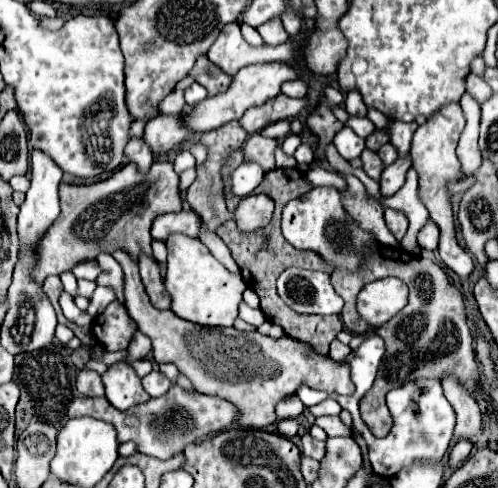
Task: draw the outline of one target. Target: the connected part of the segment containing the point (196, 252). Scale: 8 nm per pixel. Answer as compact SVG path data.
M174 234L166 240L166 246L168 272L164 284L172 296L172 310L176 316L200 326L232 326L238 318L242 294L248 288L242 276L228 272L198 238Z

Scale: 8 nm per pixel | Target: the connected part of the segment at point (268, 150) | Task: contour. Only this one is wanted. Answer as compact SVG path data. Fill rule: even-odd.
M250 134L248 140L244 142L244 162L256 162L260 164L266 172L274 170L274 148L278 146L276 140L264 138L262 134Z

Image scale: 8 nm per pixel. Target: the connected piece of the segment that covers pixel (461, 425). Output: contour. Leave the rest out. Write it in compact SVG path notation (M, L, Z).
M446 376L442 380L442 388L444 388L446 400L452 404L456 412L454 436L476 440L482 428L482 414L476 400L458 384L458 380L454 380L454 376Z

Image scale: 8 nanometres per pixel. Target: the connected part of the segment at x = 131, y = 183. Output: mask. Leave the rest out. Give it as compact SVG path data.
M154 162L148 174L140 174L134 164L126 164L110 178L88 186L62 182L60 204L60 218L50 226L36 250L38 260L34 266L34 280L38 280L38 284L42 284L46 276L60 276L62 272L72 270L78 262L94 260L100 252L112 254L114 250L122 248L134 260L138 260L138 252L152 256L152 238L148 238L152 220L158 214L182 210L178 174L174 172L172 162Z

